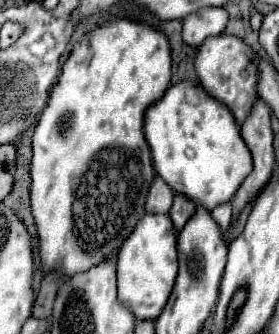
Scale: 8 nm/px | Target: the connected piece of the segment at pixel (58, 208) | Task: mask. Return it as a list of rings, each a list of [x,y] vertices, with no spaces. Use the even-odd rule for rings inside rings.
[[[119,16],[113,22],[101,22],[101,24],[97,24],[89,34],[83,36],[81,42],[77,42],[73,46],[69,58],[63,64],[61,76],[59,76],[57,84],[51,90],[49,104],[43,110],[41,120],[39,120],[39,124],[35,128],[35,134],[33,134],[31,210],[33,210],[37,234],[39,234],[39,256],[41,256],[41,262],[43,262],[45,272],[61,272],[63,276],[69,278],[75,272],[85,272],[85,270],[93,268],[95,264],[107,260],[113,252],[117,252],[121,248],[121,244],[125,242],[125,238],[133,232],[135,224],[145,214],[143,202],[145,202],[147,190],[149,190],[149,186],[151,186],[151,182],[155,178],[155,172],[153,172],[153,166],[151,166],[151,152],[149,152],[149,146],[147,146],[145,136],[143,136],[143,114],[167,90],[169,80],[171,80],[171,62],[173,60],[171,60],[171,48],[169,48],[167,36],[163,32],[159,32],[159,30],[143,24],[143,22],[137,22],[137,20],[131,20],[131,18],[125,18],[125,16]]]

